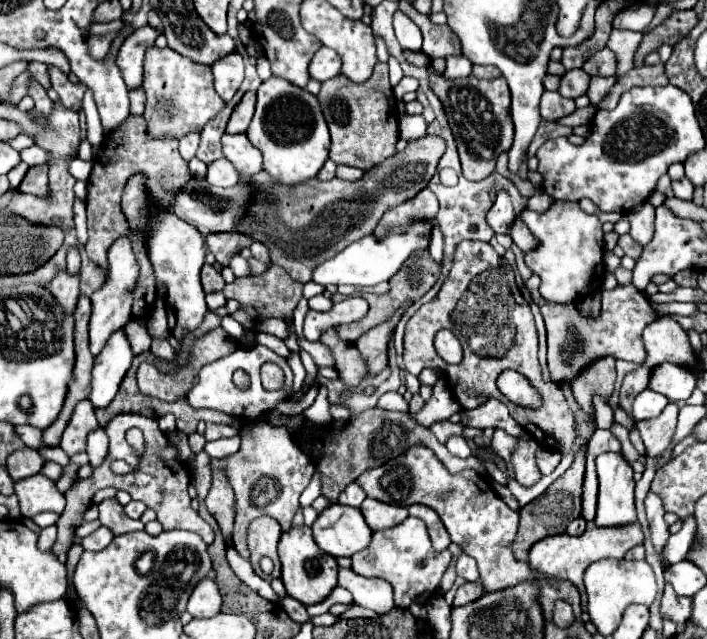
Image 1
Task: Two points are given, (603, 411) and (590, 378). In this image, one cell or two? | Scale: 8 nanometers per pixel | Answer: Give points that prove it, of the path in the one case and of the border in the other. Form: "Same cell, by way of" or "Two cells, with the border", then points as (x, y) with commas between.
Two cells, with the border (595, 419), (595, 408), (593, 403), (594, 396), (601, 396), (607, 403), (609, 403)

